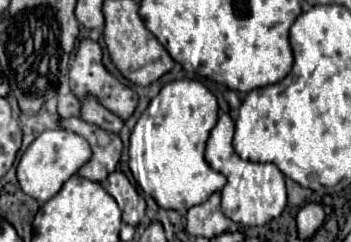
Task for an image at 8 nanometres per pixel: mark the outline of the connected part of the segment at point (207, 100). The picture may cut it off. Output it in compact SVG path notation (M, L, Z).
M177 80L161 88L161 92L149 102L147 110L137 120L131 138L129 138L129 168L135 182L143 188L145 194L153 196L155 202L165 210L189 210L197 204L203 204L213 192L221 192L227 178L215 172L205 162L205 142L209 132L217 124L217 98L197 80Z

